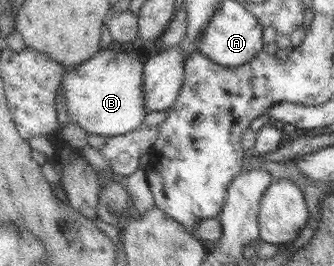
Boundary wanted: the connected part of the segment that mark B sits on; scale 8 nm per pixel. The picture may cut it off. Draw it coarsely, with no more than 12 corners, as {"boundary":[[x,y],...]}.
{"boundary":[[112,46],[69,68],[68,117],[108,138],[150,114],[138,50]]}

